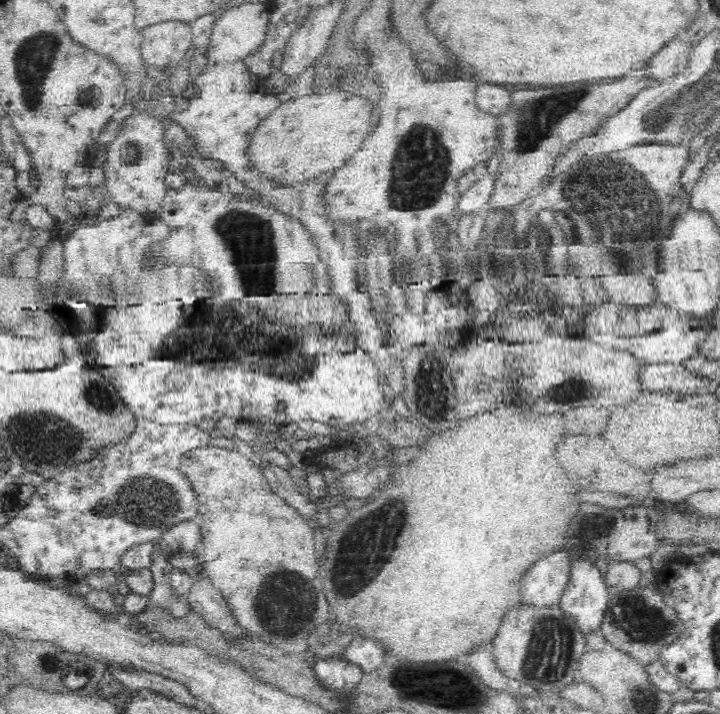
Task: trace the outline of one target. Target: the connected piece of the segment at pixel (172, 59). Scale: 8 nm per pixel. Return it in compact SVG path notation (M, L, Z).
M160 21L141 33L144 61L160 70L180 65L188 50L194 47L192 23L188 21Z

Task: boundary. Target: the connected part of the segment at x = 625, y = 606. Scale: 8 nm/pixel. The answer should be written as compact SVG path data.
M638 586L609 597L601 632L608 646L622 650L644 665L658 662L664 648L674 644L686 630L684 620L674 607L666 604L658 586Z

